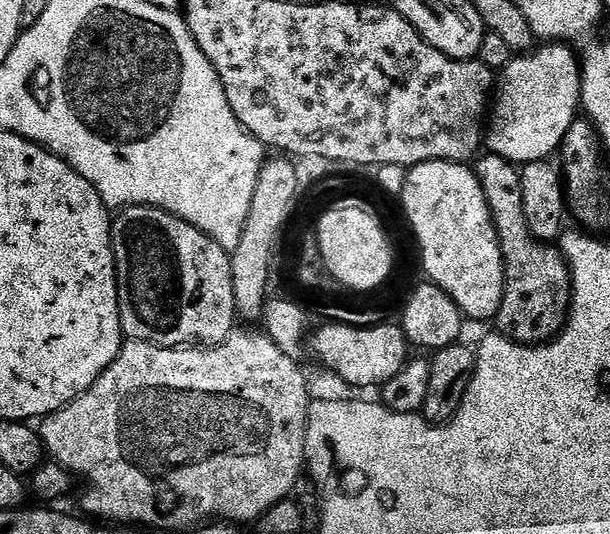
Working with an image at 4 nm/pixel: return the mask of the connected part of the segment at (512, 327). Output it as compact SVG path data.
M485 154L476 161L475 171L487 198L505 263L503 302L499 302L495 317L496 331L517 344L546 344L548 340L554 340L569 321L569 304L573 300L569 263L561 255L560 247L536 240L531 234L523 210L523 182L518 165L507 158Z

